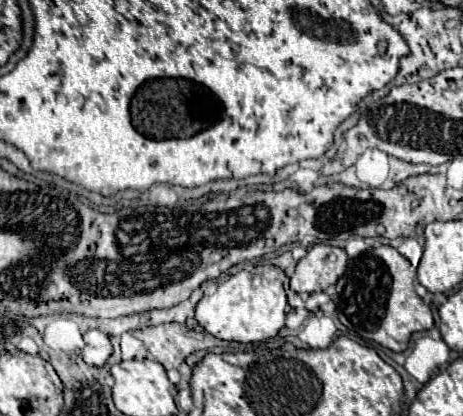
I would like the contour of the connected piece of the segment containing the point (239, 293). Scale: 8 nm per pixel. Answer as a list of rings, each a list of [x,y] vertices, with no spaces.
[[[254,266],[250,272],[240,270],[226,278],[218,290],[210,296],[204,296],[196,304],[196,320],[198,324],[220,340],[234,342],[262,342],[272,338],[284,326],[286,316],[286,292],[284,292],[286,274],[272,266]]]

